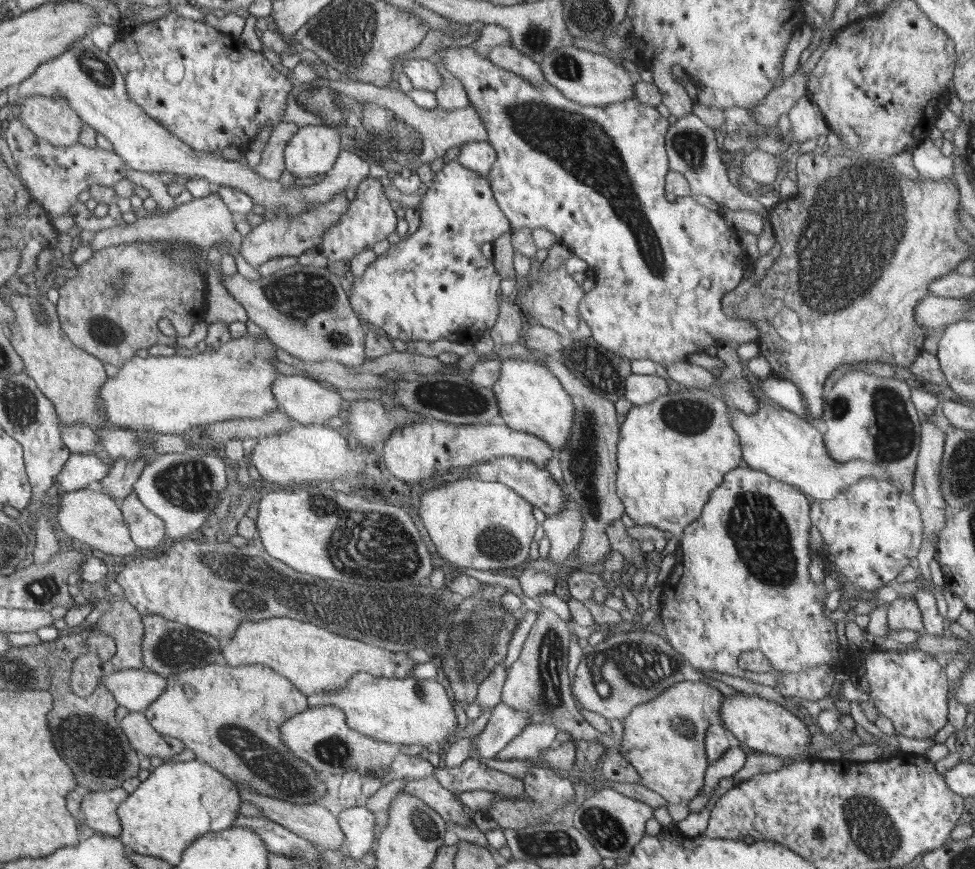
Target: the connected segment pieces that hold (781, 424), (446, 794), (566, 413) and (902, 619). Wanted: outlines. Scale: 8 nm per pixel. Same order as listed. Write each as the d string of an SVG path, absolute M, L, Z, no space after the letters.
M758 401L758 411L753 414L746 414L741 410L736 409L731 403L729 405L729 413L731 414L731 421L733 422L733 427L737 430L739 434L739 438L741 441L742 447L742 456L744 457L744 465L754 470L761 470L765 472L768 476L771 476L774 480L779 480L780 482L785 482L790 486L794 486L798 491L804 493L807 497L816 500L830 500L834 498L837 494L841 494L845 488L852 486L854 483L858 482L862 478L876 478L876 479L888 479L894 483L900 484L898 480L892 480L890 478L890 474L888 474L887 470L884 467L878 466L878 464L872 464L870 462L866 462L866 460L852 460L852 462L846 462L846 464L838 464L838 462L834 462L830 456L828 456L828 450L826 450L826 446L824 446L825 440L823 439L823 434L820 433L814 426L810 425L810 422L803 420L797 414L786 410L785 408L774 408L770 403L766 403L764 401Z
M434 774L418 780L407 780L404 792L422 800L432 810L438 812L445 822L456 823L462 827L474 824L470 814L456 798L457 795L453 794L453 790L443 788Z
M506 358L501 362L500 377L491 386L499 404L499 421L515 431L540 437L554 451L562 451L569 443L574 424L575 406L570 394L547 366L533 360Z
M899 597L888 606L888 624L893 631L910 629L923 631L921 610L912 597Z

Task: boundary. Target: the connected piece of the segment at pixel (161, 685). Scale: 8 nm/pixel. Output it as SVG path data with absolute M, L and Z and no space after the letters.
M126 668L100 679L120 706L144 713L166 691L170 680L148 668Z

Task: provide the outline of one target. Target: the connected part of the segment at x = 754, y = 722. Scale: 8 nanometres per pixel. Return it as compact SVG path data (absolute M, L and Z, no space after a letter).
M741 693L724 696L725 700L719 710L720 719L723 720L722 726L730 730L741 745L745 744L754 751L767 752L784 758L799 756L809 750L809 744L815 732L804 723L803 718L792 714L774 701L768 701L756 695Z

